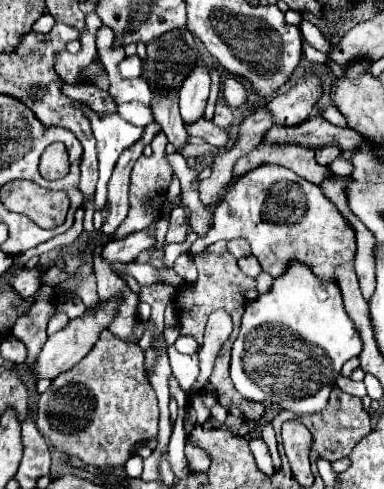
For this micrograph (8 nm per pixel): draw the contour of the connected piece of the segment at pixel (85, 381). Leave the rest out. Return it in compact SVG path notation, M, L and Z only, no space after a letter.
M109 329L99 333L97 343L87 353L87 357L75 365L71 371L65 371L53 379L51 387L39 399L37 411L37 429L51 439L51 443L65 455L77 455L89 465L103 467L121 467L131 457L131 451L137 443L157 437L159 407L155 391L145 373L145 355L139 345L129 345Z

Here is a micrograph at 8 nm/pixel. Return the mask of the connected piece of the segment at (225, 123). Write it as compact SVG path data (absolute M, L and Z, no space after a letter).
M217 103L217 107L215 107L215 117L213 117L213 123L215 123L217 127L225 129L225 127L229 127L229 125L231 125L231 119L233 119L233 113L231 113L231 109L229 109L227 105L223 105L223 103Z

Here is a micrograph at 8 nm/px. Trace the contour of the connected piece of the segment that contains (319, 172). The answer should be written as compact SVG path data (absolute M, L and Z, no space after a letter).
M261 143L251 153L237 159L233 165L233 179L231 183L247 171L247 167L255 167L259 163L283 163L285 167L291 167L299 175L307 177L313 183L321 183L325 173L331 173L329 167L321 167L315 161L315 155L311 149L291 145L291 143Z

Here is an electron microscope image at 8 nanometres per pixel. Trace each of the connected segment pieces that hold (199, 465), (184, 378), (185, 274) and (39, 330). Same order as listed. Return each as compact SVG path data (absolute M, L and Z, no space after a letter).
M189 439L185 441L185 457L187 457L187 465L189 465L189 471L195 471L195 473L207 473L209 467L211 467L211 457L205 449L193 445Z
M169 345L167 347L167 355L169 355L169 361L171 361L171 369L173 369L173 375L177 377L177 381L181 383L183 391L187 393L189 387L193 387L195 379L197 379L197 373L199 373L199 367L197 367L197 353L195 355L181 355L175 345Z
M182 253L174 263L173 269L187 283L193 283L197 279L198 271L194 261L186 254Z
M39 297L39 301L29 309L29 313L25 317L17 319L11 335L21 339L29 349L29 357L27 357L25 365L35 361L35 355L39 355L43 343L47 341L47 333L45 333L47 321L55 313L55 309L57 307L49 297Z

